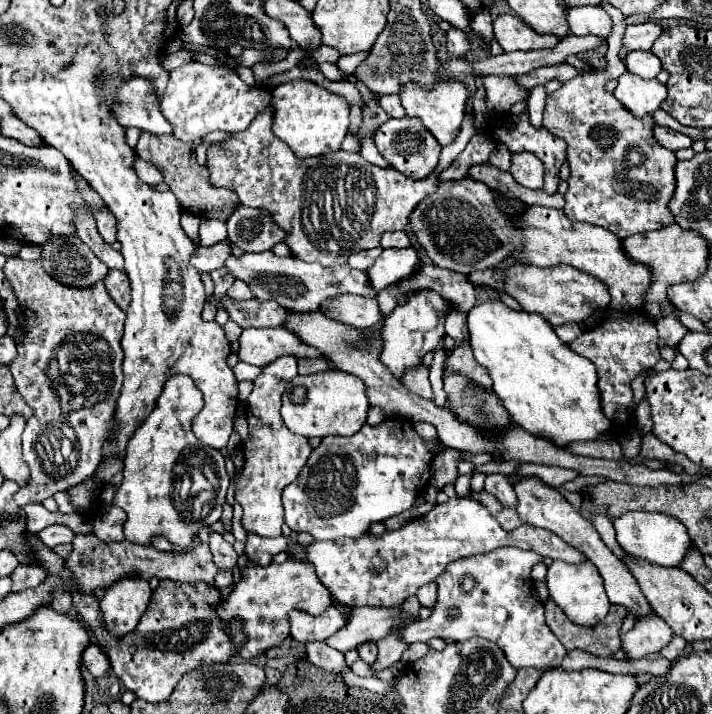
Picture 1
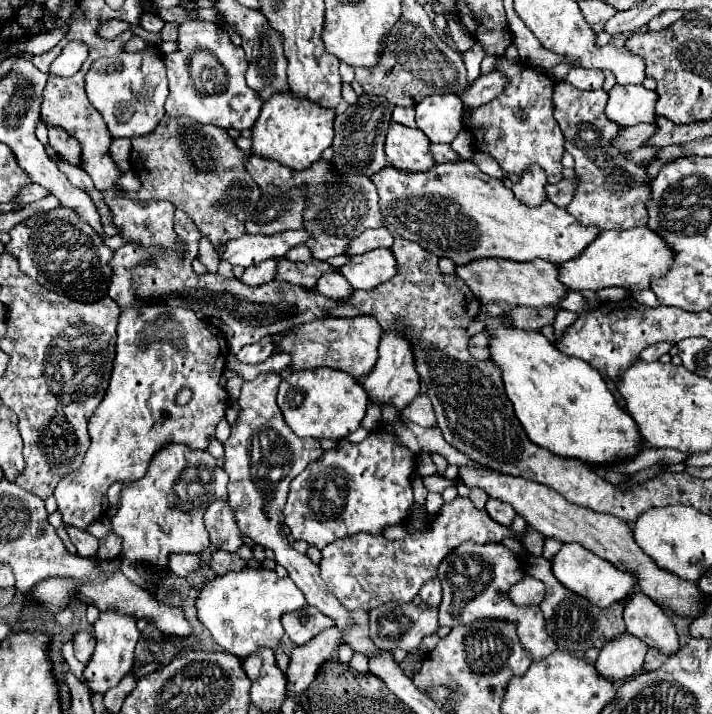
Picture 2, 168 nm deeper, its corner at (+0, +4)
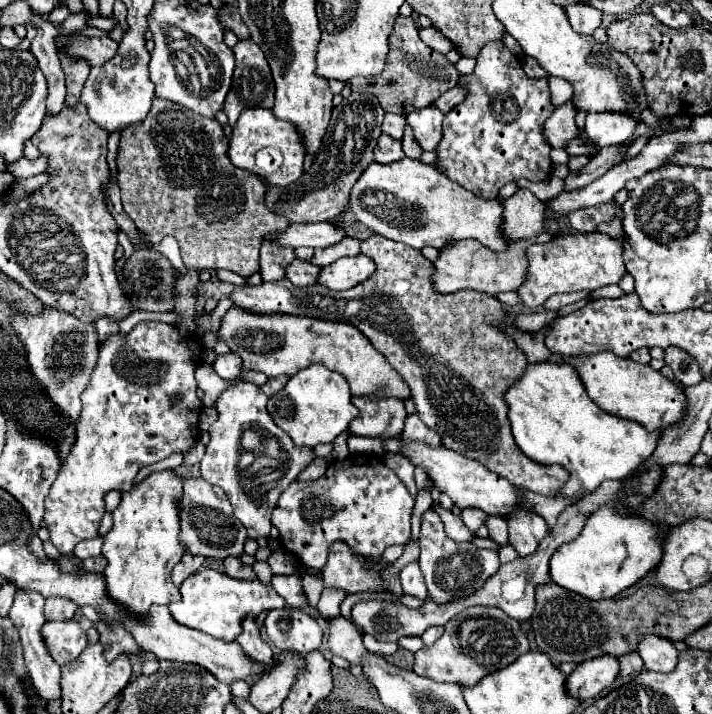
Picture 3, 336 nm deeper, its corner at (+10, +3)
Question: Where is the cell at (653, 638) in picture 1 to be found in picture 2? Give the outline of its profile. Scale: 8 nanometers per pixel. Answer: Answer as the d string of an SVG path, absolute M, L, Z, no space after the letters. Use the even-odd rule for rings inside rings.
M625 632L619 638L607 642L607 646L603 646L595 662L595 670L599 676L611 682L623 682L625 678L641 672L647 650L649 648L645 642Z

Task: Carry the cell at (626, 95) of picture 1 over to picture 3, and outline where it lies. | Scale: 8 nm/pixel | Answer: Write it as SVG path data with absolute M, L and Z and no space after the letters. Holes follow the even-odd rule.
M623 111L589 113L585 121L585 133L591 143L597 143L599 147L607 147L607 145L619 145L631 139L637 125L639 125L639 119Z

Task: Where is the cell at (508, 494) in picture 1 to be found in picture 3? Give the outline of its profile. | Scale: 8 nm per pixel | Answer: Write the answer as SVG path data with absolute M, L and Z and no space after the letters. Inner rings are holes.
M487 517L485 527L489 529L491 539L495 539L501 545L507 543L507 521L503 517Z

